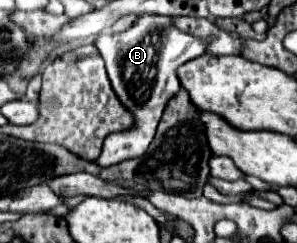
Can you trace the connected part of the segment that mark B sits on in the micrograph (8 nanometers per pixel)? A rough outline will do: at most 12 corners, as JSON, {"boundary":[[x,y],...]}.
{"boundary":[[171,16],[101,34],[111,86],[133,114],[105,138],[99,166],[143,156],[177,68],[205,42]]}

